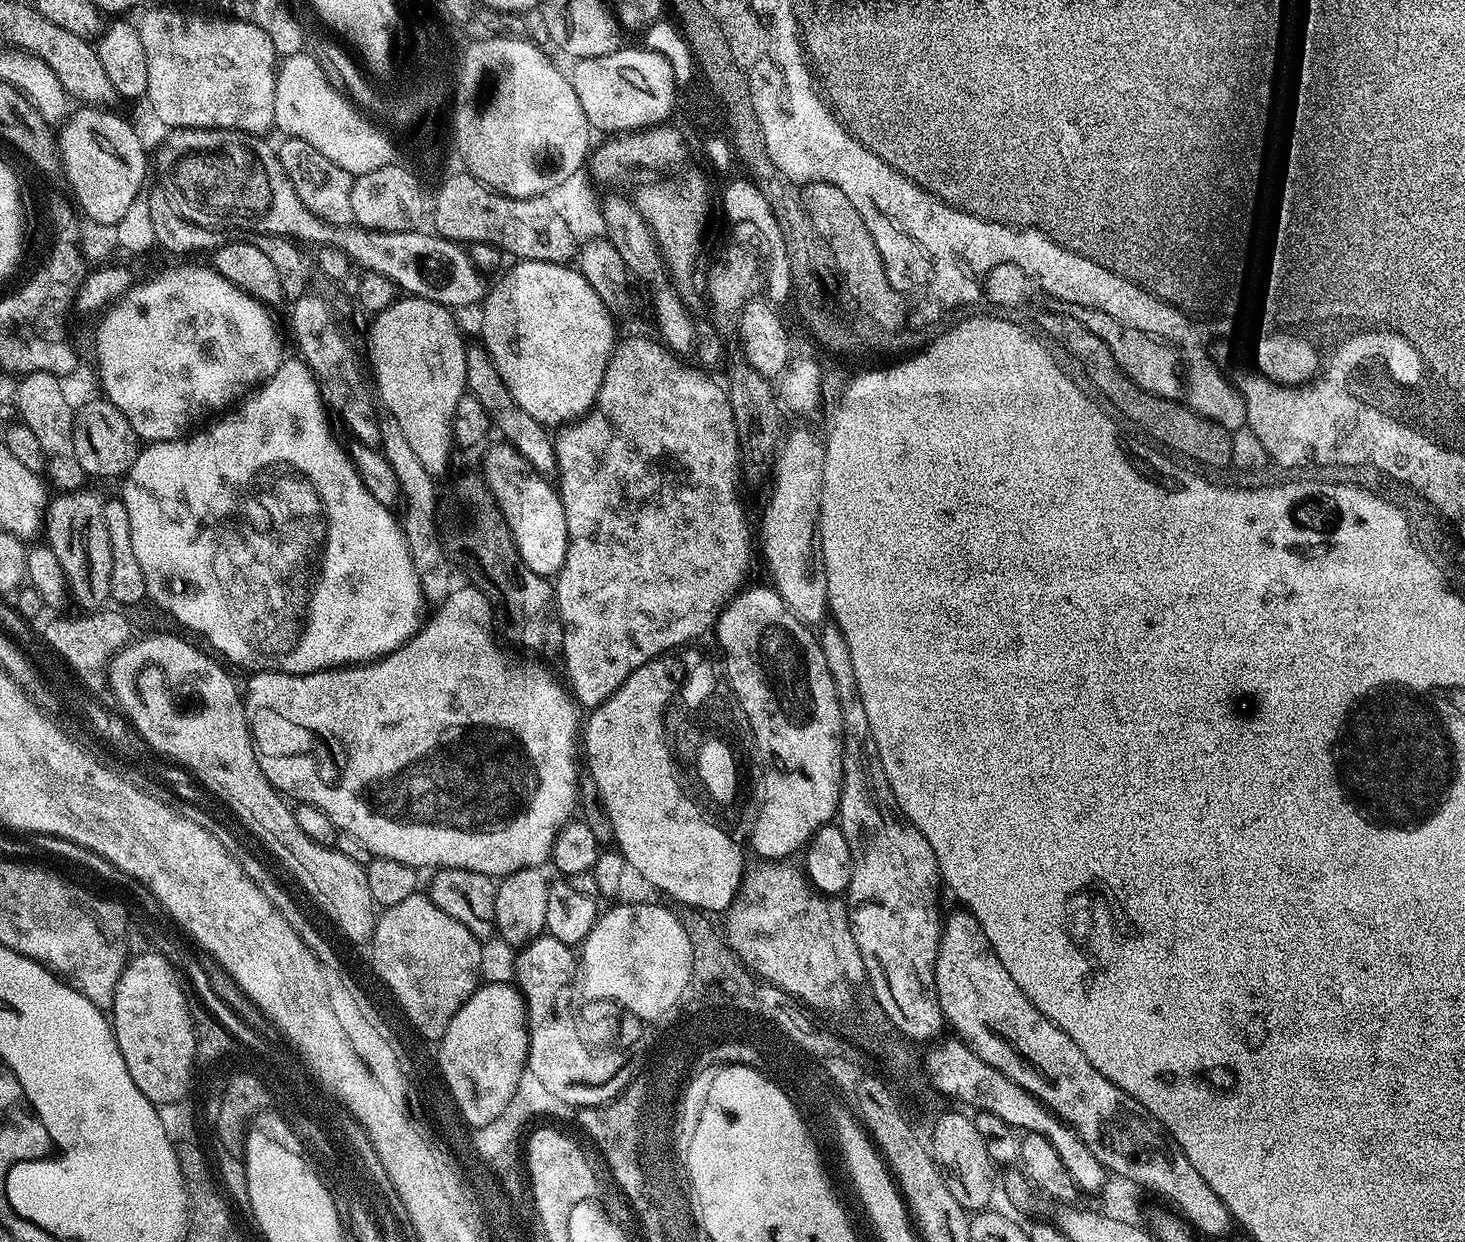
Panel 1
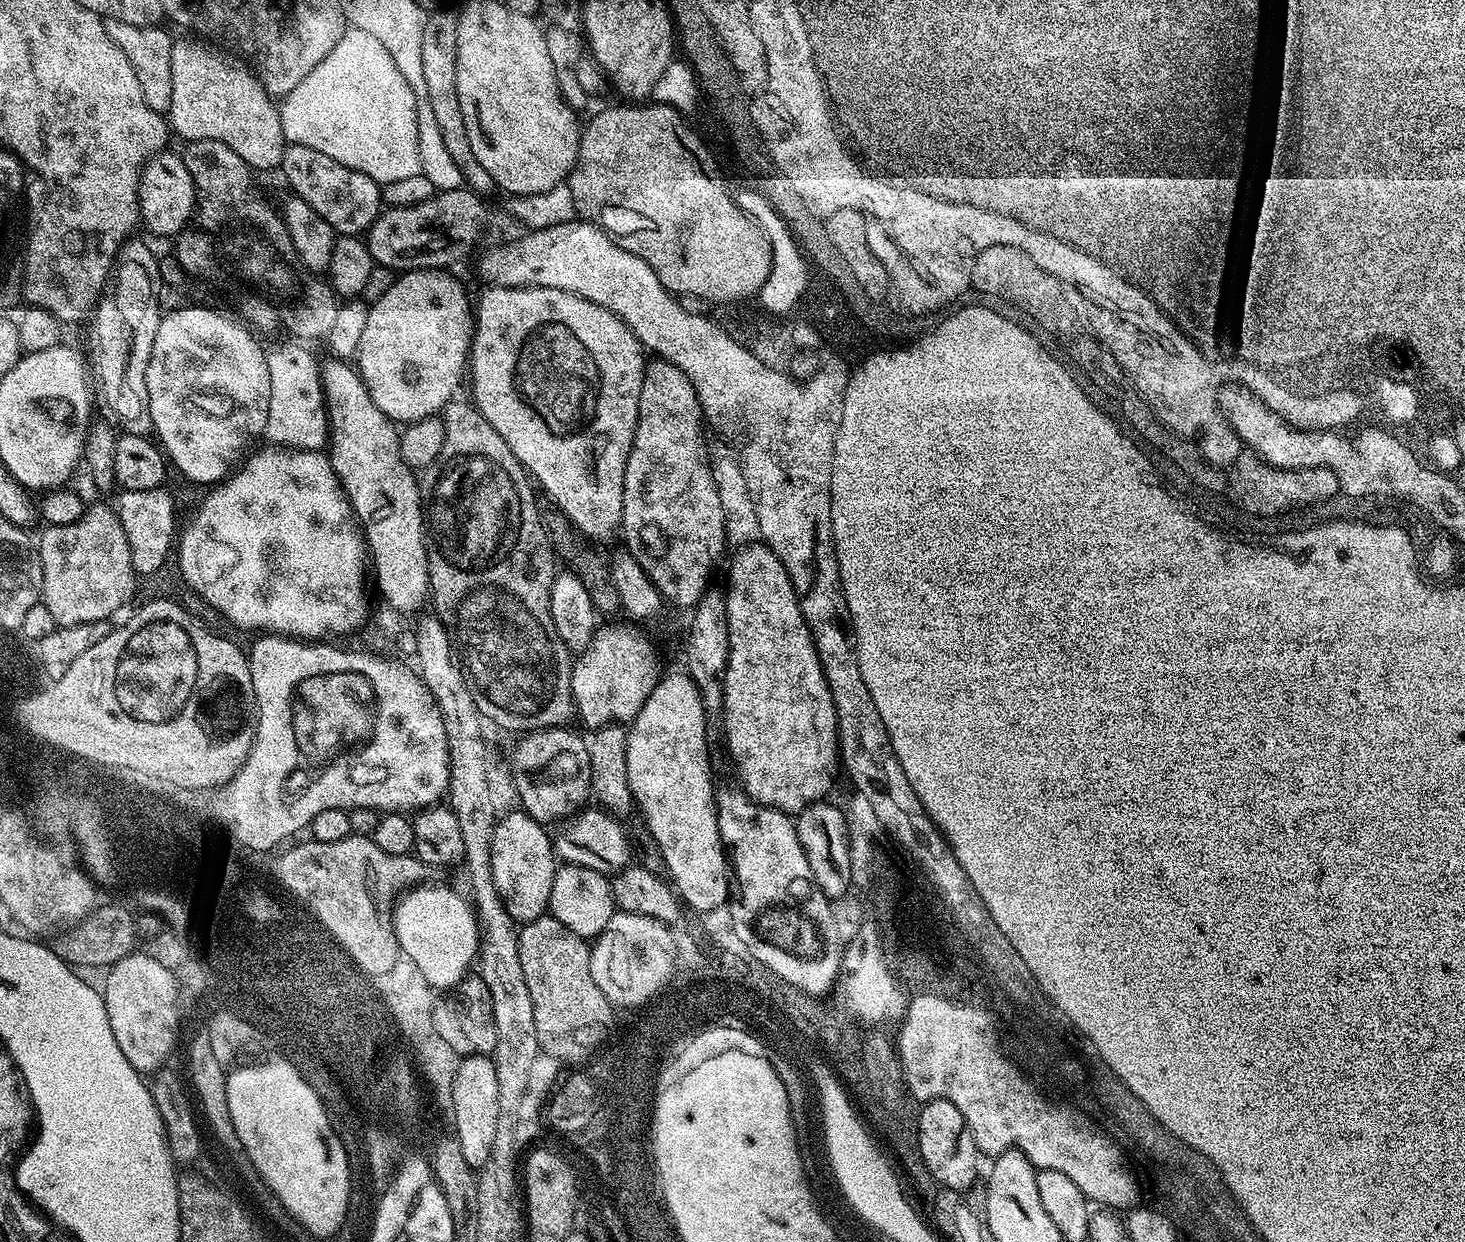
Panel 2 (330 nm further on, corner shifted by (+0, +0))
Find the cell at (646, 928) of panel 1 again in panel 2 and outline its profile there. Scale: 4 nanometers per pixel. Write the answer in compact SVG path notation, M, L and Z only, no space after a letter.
M646 910L613 911L608 920L591 941L590 970L594 978L594 986L604 995L604 999L613 1006L623 1004L643 1003L644 999L653 995L659 987L671 978L673 970L680 959L680 951L674 935L681 927L677 921L672 921L668 915L661 912L647 912Z

